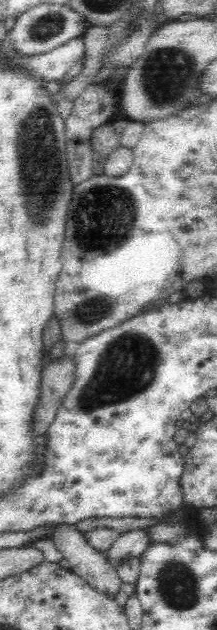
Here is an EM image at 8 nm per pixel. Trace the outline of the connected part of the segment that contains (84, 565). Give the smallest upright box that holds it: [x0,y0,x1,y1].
[47,525,121,597]

